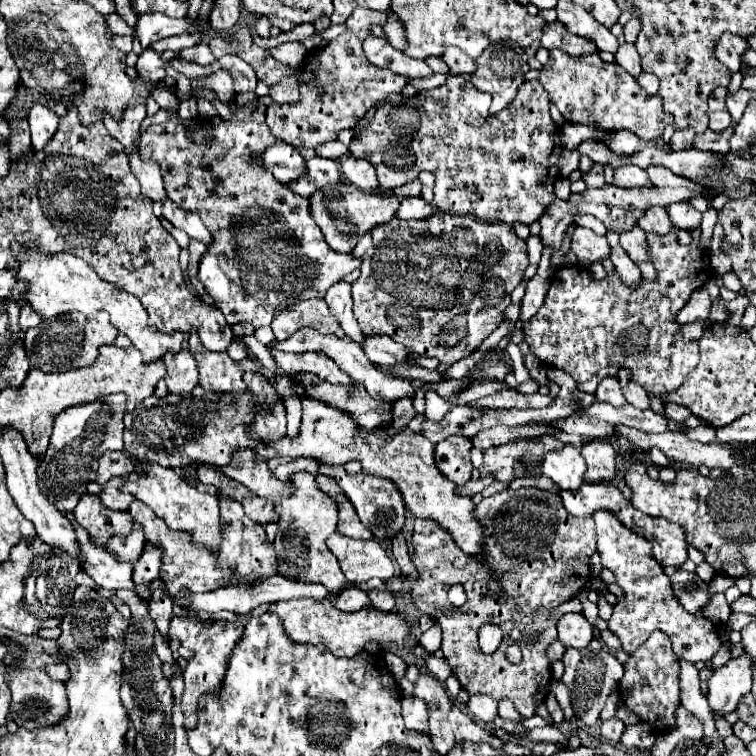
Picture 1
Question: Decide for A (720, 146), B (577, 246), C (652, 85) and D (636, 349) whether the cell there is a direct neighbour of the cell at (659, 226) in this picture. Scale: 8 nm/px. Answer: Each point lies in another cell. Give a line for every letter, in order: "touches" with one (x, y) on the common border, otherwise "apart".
A: apart
B: apart
C: apart
D: touches (661, 234)

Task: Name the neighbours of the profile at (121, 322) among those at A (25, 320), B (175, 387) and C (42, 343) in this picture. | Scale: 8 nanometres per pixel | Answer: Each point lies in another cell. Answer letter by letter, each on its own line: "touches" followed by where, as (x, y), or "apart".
A: touches (35, 310)
B: touches (171, 353)
C: touches (86, 315)

